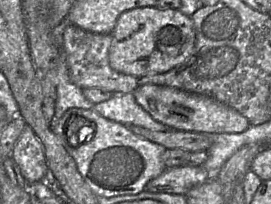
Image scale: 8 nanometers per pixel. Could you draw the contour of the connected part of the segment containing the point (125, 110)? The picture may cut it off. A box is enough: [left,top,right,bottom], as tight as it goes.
[94,93,172,131]

